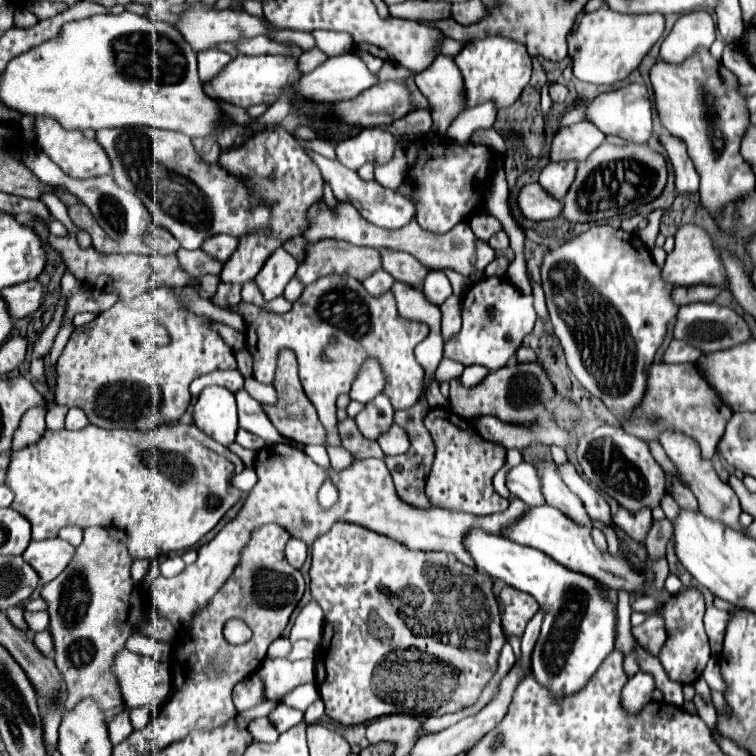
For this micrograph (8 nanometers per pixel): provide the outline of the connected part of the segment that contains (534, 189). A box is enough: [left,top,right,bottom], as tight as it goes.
[517,184,563,220]

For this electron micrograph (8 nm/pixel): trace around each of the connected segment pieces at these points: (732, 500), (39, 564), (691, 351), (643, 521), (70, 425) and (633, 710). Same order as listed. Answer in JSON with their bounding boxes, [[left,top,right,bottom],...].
[[659,432,743,532],[23,538,75,582],[663,340,701,364],[613,508,653,546],[65,408,89,430],[621,674,655,714]]

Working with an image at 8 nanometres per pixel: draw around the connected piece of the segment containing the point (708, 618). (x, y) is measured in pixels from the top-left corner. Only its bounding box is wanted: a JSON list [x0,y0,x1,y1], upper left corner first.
[705,606,729,652]

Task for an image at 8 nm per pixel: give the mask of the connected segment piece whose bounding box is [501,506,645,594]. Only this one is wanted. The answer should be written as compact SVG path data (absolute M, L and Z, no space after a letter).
M531 508L529 512L525 512L521 516L521 520L517 520L515 524L503 528L501 536L519 542L523 546L531 546L537 548L541 552L545 552L549 558L557 560L559 564L573 568L573 572L583 572L585 576L591 576L595 580L599 580L601 584L609 586L609 588L625 588L629 594L637 592L643 584L645 574L635 572L627 560L623 556L611 556L609 552L599 552L591 540L591 530L589 528L579 528L573 520L569 520L565 514L561 514L557 508Z

